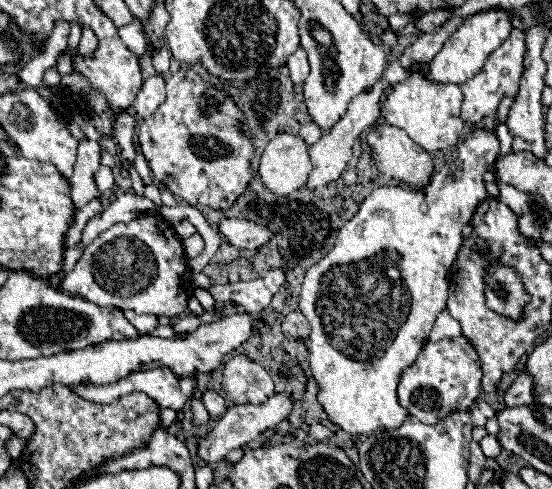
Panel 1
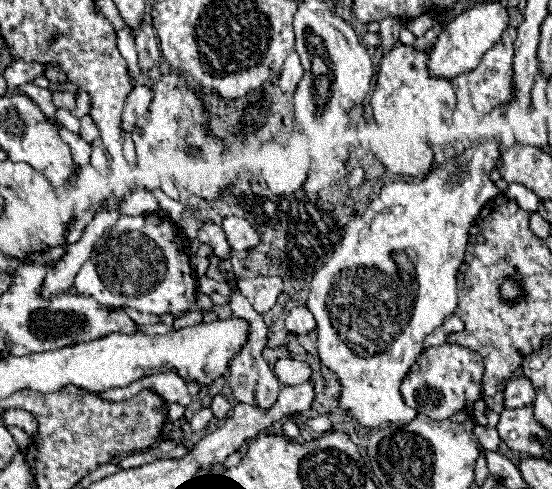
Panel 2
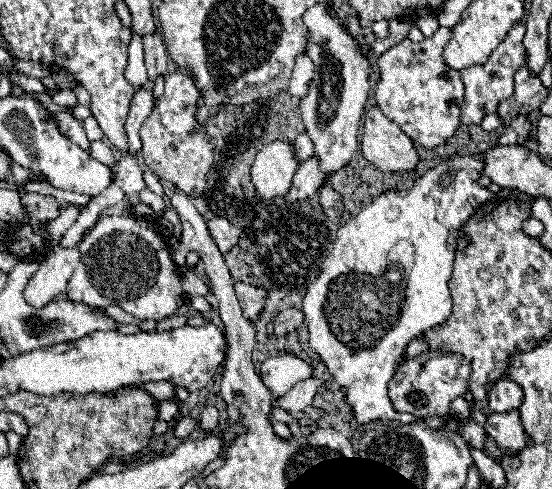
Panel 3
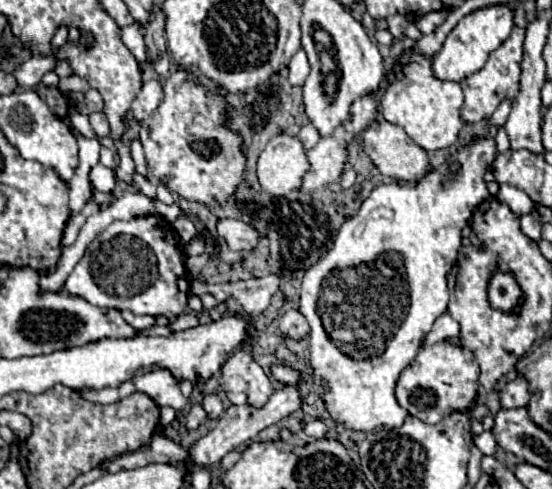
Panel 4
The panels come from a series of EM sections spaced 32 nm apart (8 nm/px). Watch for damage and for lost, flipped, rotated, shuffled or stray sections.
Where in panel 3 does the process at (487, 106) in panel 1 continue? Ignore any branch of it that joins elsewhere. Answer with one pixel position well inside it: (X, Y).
(486, 86)

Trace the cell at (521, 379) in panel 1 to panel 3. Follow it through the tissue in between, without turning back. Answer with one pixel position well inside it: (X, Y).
(505, 397)

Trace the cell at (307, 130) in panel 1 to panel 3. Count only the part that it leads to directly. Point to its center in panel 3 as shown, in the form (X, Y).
(304, 146)

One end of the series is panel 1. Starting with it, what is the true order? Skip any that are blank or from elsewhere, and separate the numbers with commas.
1, 4, 2, 3

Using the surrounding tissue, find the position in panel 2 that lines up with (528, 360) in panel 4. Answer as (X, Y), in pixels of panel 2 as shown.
(536, 358)

